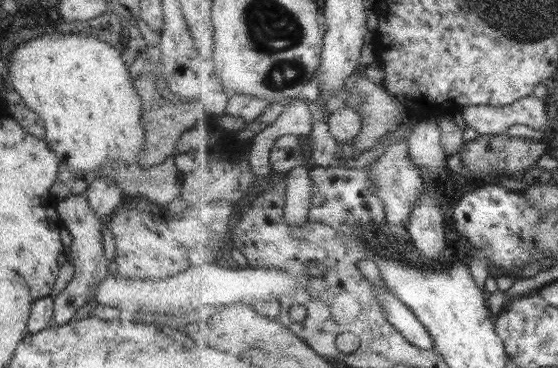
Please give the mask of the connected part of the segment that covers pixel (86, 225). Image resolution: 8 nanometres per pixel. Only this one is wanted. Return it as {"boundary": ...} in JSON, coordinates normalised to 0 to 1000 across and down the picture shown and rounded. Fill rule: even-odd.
{"boundary":[[[152,527],[125,530],[106,546],[100,557],[100,573],[113,598],[115,620],[122,622],[122,630],[131,641],[131,660],[118,685],[134,723],[125,769],[95,813],[99,821],[95,872],[99,883],[109,883],[129,870],[145,832],[170,815],[174,772],[186,761],[197,736],[194,734],[195,707],[186,688],[186,655],[183,652],[185,601],[165,571],[156,533]]]}

